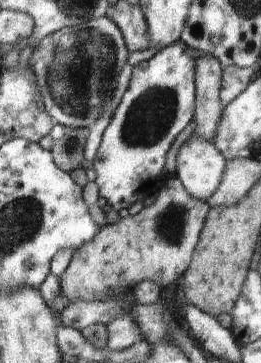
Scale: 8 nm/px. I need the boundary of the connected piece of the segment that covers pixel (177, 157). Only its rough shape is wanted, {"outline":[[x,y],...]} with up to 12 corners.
{"outline":[[195,135],[174,147],[174,174],[199,201],[217,189],[225,156]]}

